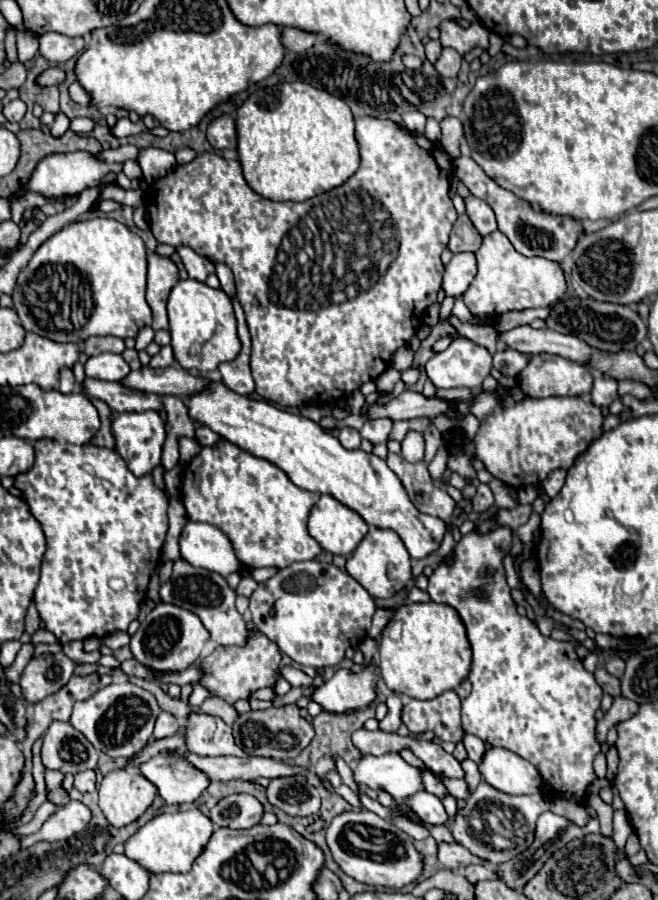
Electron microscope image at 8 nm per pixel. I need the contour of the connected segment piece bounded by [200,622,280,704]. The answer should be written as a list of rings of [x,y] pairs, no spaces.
[[[248,622],[248,626],[252,628],[252,640],[248,640],[244,648],[220,646],[210,656],[200,660],[204,668],[204,678],[200,680],[200,684],[206,686],[210,692],[214,692],[218,698],[224,698],[228,704],[234,704],[238,698],[248,698],[252,690],[272,686],[278,676],[280,650],[262,632],[258,632],[252,622]]]

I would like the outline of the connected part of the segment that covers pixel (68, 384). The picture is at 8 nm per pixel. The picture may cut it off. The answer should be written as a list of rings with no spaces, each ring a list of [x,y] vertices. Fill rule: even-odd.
[[[64,370],[60,374],[60,386],[58,386],[58,390],[62,394],[72,394],[74,392],[74,374],[70,370]]]

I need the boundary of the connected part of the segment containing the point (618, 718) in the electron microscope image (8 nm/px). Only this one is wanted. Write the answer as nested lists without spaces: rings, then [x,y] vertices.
[[[616,698],[612,708],[604,714],[604,718],[598,722],[598,740],[604,740],[608,730],[624,720],[630,720],[634,714],[638,712],[638,704],[634,700],[628,700],[628,698]]]

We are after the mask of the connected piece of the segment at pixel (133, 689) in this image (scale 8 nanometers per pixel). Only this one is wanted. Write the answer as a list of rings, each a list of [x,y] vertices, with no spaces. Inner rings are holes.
[[[120,682],[120,684],[110,684],[106,688],[100,688],[96,696],[80,704],[74,704],[70,724],[76,730],[80,730],[98,752],[104,752],[110,758],[118,758],[118,756],[130,758],[152,736],[152,728],[158,712],[160,712],[158,702],[150,692],[130,682]]]

